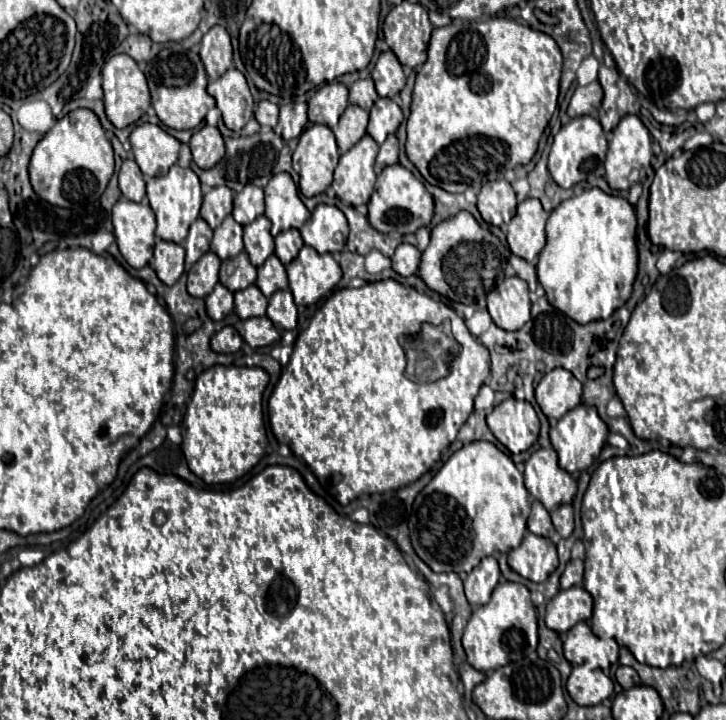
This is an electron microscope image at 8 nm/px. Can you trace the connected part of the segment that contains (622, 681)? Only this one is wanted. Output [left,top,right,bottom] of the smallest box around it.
[615,665,641,689]

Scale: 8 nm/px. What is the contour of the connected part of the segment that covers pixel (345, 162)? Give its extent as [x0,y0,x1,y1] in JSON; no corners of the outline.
[333,135,379,205]

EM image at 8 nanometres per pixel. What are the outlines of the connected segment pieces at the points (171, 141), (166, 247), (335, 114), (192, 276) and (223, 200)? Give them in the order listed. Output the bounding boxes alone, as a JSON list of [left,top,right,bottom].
[[129,125,181,175],[151,239,185,285],[309,83,347,127],[187,251,221,297],[201,187,233,229]]

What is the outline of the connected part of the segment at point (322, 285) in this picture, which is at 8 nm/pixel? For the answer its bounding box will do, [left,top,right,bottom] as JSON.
[287,245,341,305]

